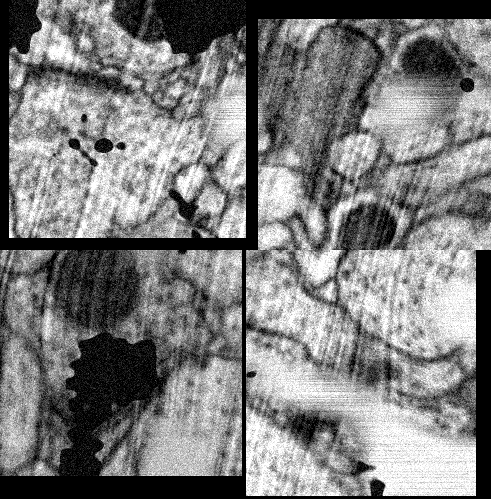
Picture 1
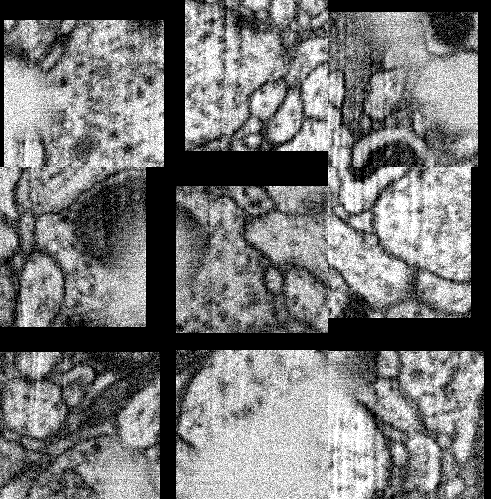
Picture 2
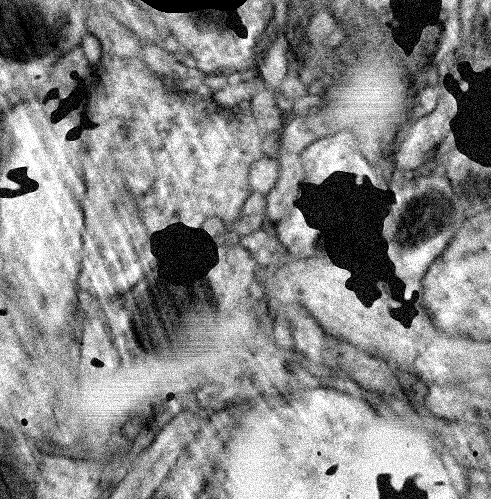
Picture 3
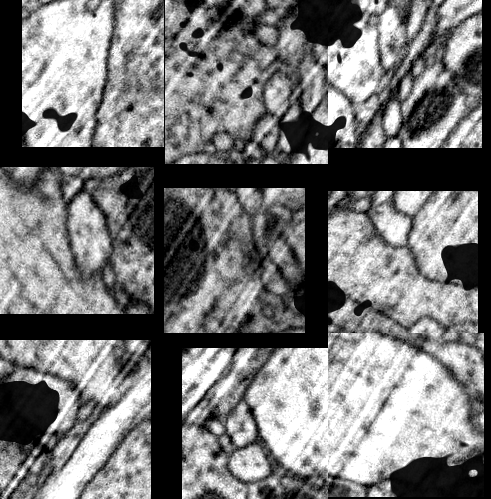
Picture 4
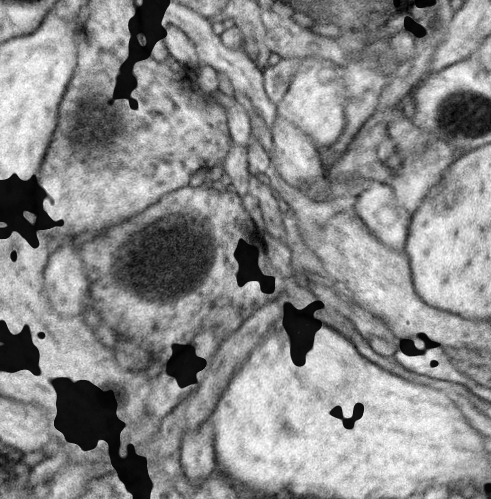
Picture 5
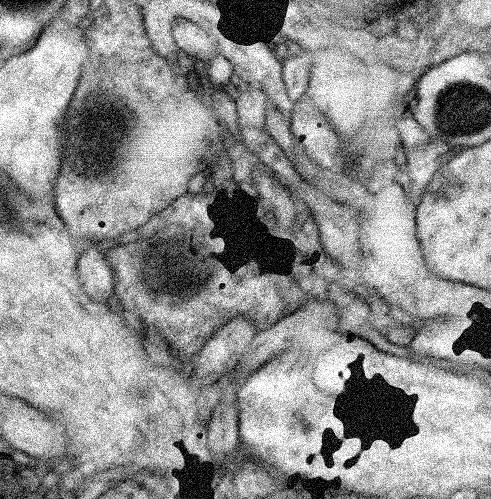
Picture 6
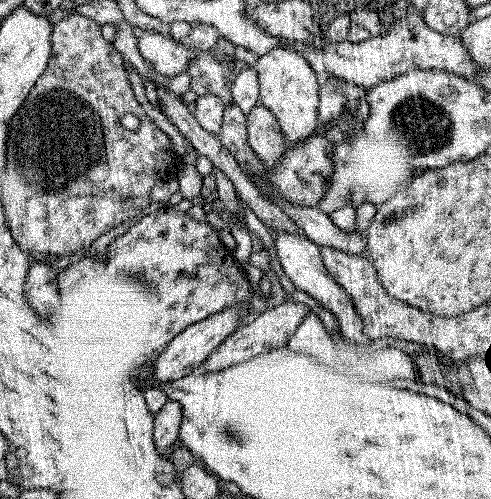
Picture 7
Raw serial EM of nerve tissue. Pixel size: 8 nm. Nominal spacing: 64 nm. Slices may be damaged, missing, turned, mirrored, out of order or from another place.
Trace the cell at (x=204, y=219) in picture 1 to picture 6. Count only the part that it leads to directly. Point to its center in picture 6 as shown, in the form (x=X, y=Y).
(x=252, y=57)

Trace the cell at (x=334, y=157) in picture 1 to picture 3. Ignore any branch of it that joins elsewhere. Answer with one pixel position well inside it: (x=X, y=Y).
(x=424, y=135)

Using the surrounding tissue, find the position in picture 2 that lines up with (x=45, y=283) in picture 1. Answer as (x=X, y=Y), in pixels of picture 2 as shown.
(x=68, y=224)

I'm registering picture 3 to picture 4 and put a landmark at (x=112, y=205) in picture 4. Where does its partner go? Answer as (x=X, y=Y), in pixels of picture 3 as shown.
(x=122, y=320)

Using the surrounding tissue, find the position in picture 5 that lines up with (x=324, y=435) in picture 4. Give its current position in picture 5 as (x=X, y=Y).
(x=291, y=450)

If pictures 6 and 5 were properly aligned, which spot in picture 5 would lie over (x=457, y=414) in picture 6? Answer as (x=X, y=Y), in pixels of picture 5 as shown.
(x=433, y=420)

